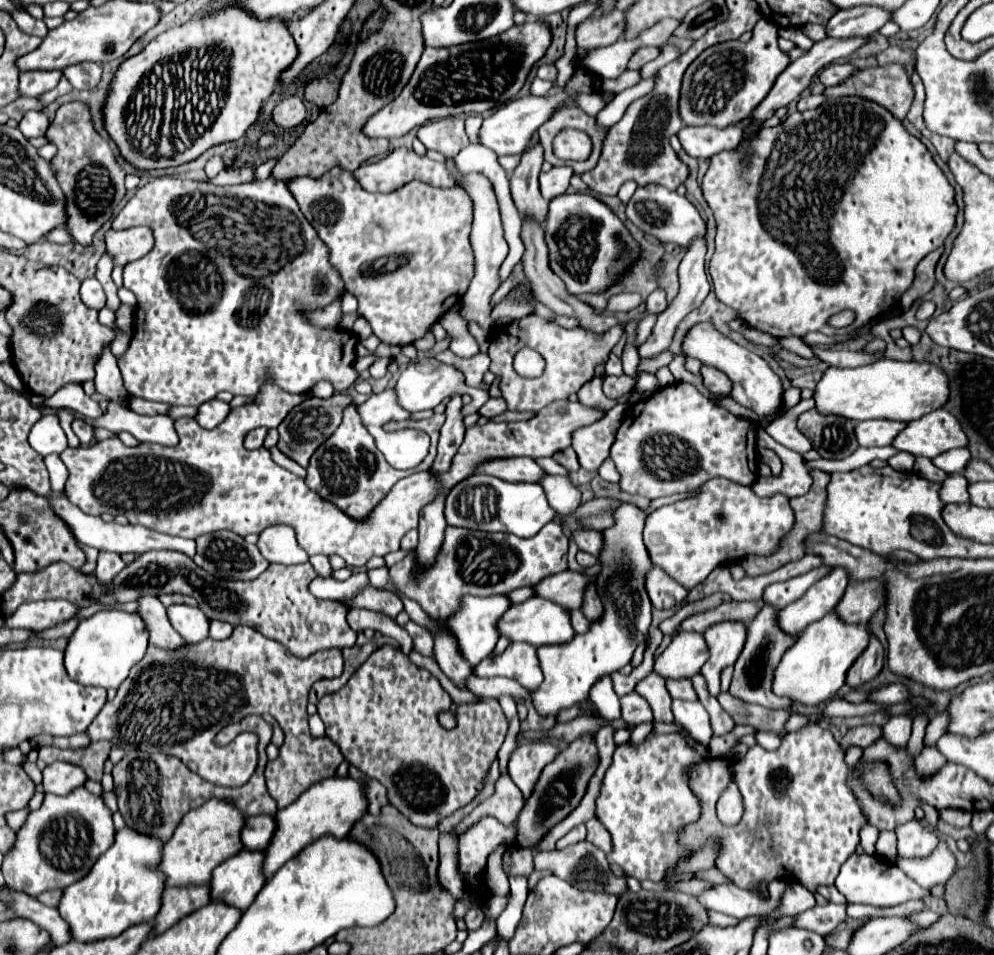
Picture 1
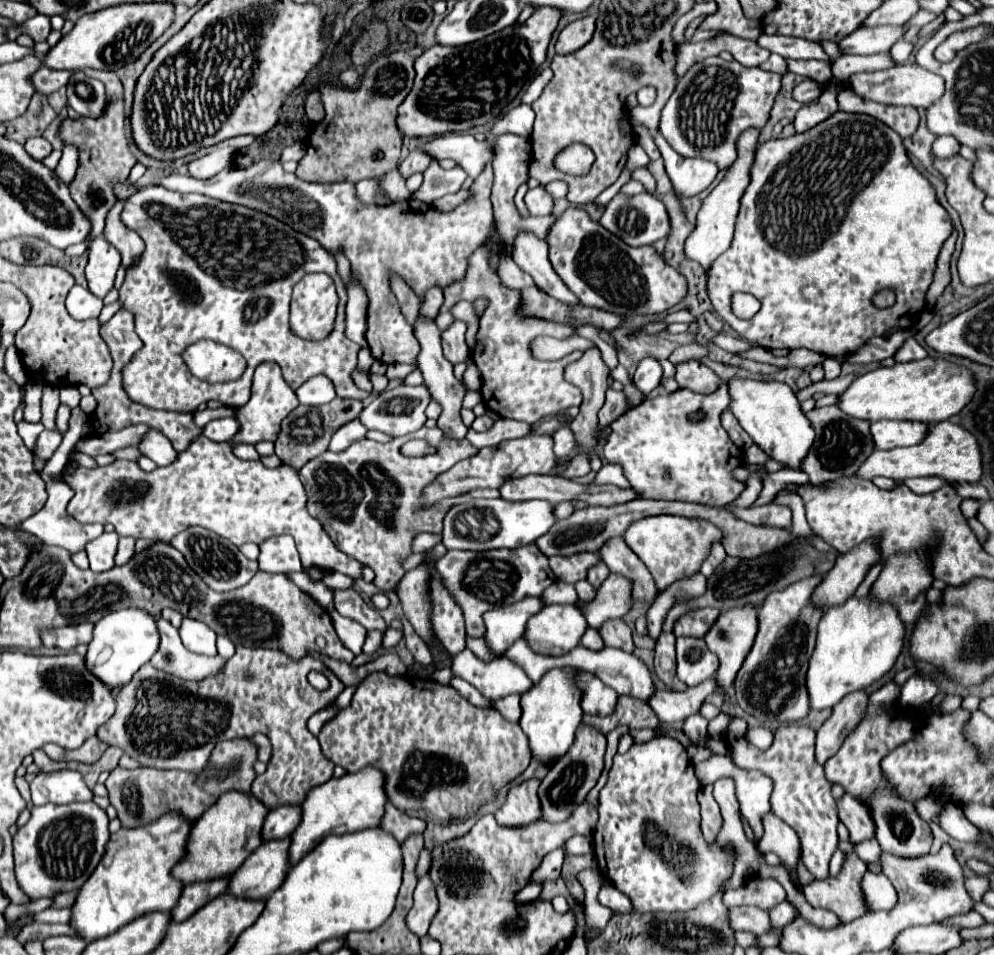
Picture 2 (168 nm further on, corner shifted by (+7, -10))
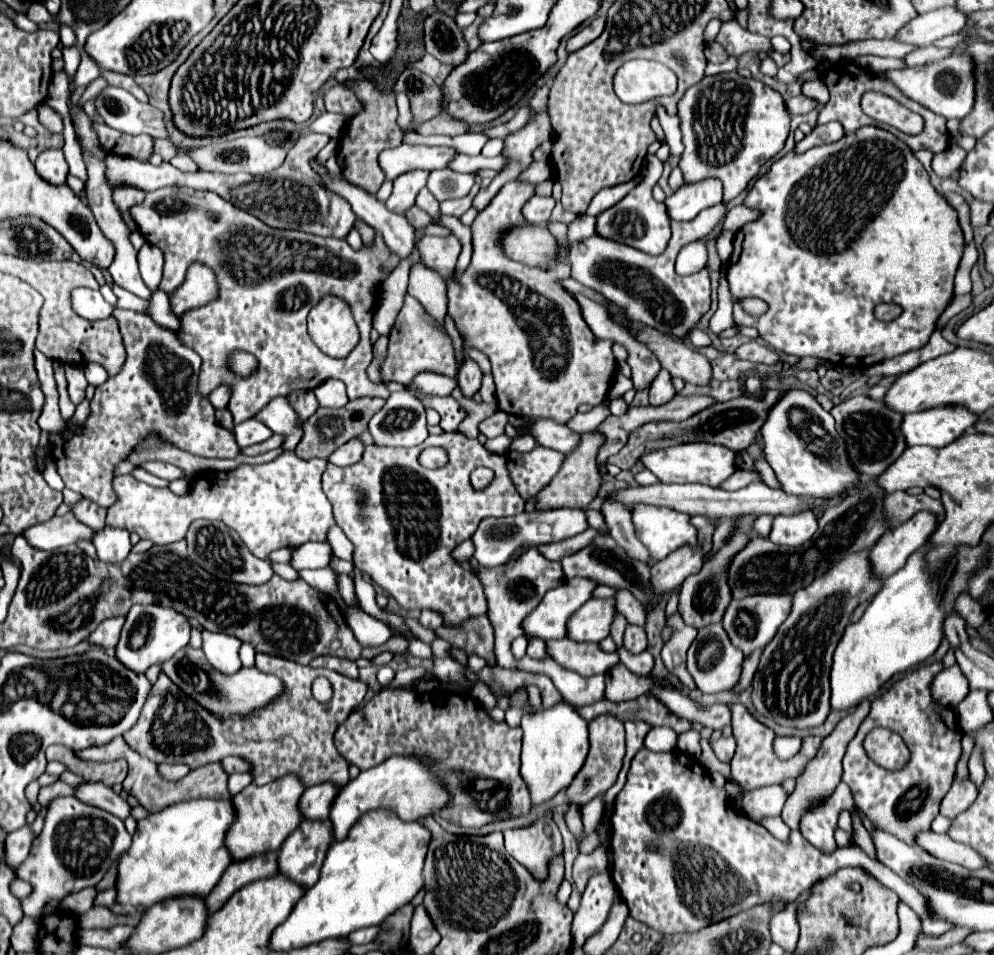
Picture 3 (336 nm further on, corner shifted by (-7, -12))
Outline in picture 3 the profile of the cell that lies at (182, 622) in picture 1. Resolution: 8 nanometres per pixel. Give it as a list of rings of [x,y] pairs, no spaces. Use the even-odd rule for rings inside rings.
[[[207,630],[203,632],[203,652],[209,664],[223,674],[235,674],[241,670],[239,648],[241,648],[241,642],[235,636],[215,634]]]

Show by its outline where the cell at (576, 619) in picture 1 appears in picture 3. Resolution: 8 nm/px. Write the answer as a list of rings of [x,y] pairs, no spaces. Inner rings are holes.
[[[619,648],[617,652],[619,652],[621,662],[623,662],[633,674],[637,674],[637,676],[649,676],[649,674],[651,674],[651,670],[653,670],[653,656],[651,656],[647,650],[641,652],[641,654],[631,654],[631,652],[627,652],[625,648]]]

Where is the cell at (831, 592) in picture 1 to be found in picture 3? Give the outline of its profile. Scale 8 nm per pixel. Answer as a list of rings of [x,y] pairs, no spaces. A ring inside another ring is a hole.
[[[921,510],[913,514],[907,522],[899,524],[897,528],[887,530],[871,550],[871,562],[875,574],[879,578],[891,576],[907,562],[907,558],[913,552],[925,548],[939,524],[935,518],[937,518],[935,512]]]

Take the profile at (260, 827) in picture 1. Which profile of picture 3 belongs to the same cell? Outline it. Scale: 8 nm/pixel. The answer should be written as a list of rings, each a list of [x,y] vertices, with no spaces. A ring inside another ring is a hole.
[[[317,784],[305,790],[301,798],[301,812],[307,820],[325,820],[329,818],[331,802],[339,794],[339,788],[335,784]]]

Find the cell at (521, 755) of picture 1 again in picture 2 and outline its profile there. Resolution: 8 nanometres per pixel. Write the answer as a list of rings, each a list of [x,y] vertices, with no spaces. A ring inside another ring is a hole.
[[[529,778],[521,784],[515,784],[507,794],[507,802],[495,812],[497,822],[505,826],[521,826],[539,820],[541,804],[537,798],[537,788],[537,778]]]

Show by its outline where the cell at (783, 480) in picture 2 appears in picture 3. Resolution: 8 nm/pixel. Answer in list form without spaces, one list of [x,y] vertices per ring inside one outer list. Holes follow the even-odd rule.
[[[763,514],[755,520],[755,530],[760,537],[768,538],[772,527],[774,517],[771,515]]]

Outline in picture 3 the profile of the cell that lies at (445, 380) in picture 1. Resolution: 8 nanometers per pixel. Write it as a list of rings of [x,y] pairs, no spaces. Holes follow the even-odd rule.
[[[407,390],[393,392],[381,412],[371,418],[369,432],[375,446],[417,446],[429,436],[425,406]]]

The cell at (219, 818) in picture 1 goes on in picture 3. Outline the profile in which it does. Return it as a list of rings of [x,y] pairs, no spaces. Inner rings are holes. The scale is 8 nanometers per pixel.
[[[287,774],[267,786],[249,784],[241,794],[237,794],[233,798],[233,804],[239,814],[227,834],[227,848],[235,856],[235,860],[245,860],[247,856],[257,856],[259,852],[279,850],[285,838],[303,820],[299,810],[299,800],[303,792],[305,792],[305,784],[299,780],[299,776]]]

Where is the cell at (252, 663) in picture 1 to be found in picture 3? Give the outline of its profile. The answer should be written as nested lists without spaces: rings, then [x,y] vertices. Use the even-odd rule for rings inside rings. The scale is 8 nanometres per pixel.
[[[256,653],[255,662],[259,670],[279,676],[287,686],[287,692],[275,704],[253,712],[249,720],[227,720],[227,724],[223,724],[179,692],[167,674],[161,672],[153,684],[147,704],[143,706],[141,718],[129,732],[123,734],[125,742],[155,764],[181,762],[189,768],[199,768],[209,762],[221,762],[227,756],[243,758],[251,764],[249,774],[255,776],[255,786],[265,786],[289,772],[299,774],[305,780],[305,786],[323,782],[333,782],[337,786],[347,784],[349,762],[343,756],[337,758],[333,734],[351,710],[363,702],[367,684],[363,680],[341,676],[333,670],[309,668],[265,653]],[[319,676],[325,676],[333,686],[333,698],[329,702],[317,702],[311,694],[311,684]]]

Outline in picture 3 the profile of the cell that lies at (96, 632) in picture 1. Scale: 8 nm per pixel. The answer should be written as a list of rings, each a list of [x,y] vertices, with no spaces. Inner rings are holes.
[[[135,604],[135,608],[131,608],[131,612],[127,614],[127,622],[123,626],[123,634],[117,644],[117,658],[133,672],[145,672],[151,664],[161,664],[161,662],[173,658],[175,652],[179,652],[183,646],[189,644],[189,638],[191,638],[191,624],[183,614],[175,612],[173,608],[165,608],[165,606],[157,606],[157,604],[149,604],[149,606]],[[145,618],[147,618],[147,624],[151,624],[147,640],[141,648],[131,648],[131,642],[129,642],[131,634],[141,624],[145,624]]]

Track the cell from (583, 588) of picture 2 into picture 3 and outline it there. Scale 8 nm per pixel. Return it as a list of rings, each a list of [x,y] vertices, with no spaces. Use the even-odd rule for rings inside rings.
[[[617,614],[617,620],[615,620],[613,628],[611,628],[611,638],[613,638],[613,642],[615,642],[617,648],[623,646],[623,632],[625,632],[625,626],[627,626],[627,620],[623,620],[623,616]]]

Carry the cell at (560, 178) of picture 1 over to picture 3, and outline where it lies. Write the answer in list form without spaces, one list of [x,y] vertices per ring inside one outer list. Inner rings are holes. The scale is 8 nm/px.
[[[533,196],[527,200],[527,204],[521,208],[523,218],[529,224],[547,224],[551,210],[555,206],[553,198],[541,198],[541,196]]]

